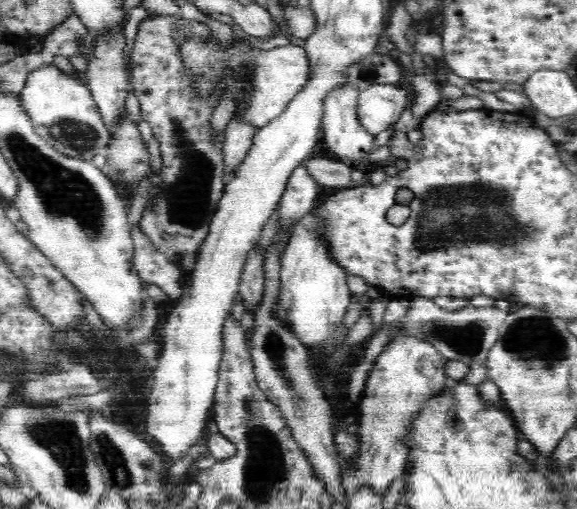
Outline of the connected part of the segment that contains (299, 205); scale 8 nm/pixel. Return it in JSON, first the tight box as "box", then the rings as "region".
{"box":[278,165,319,232],"region":[[[303,165],[293,172],[278,207],[280,224],[278,232],[289,228],[293,222],[297,222],[313,210],[315,200],[319,196],[319,187]]]}

